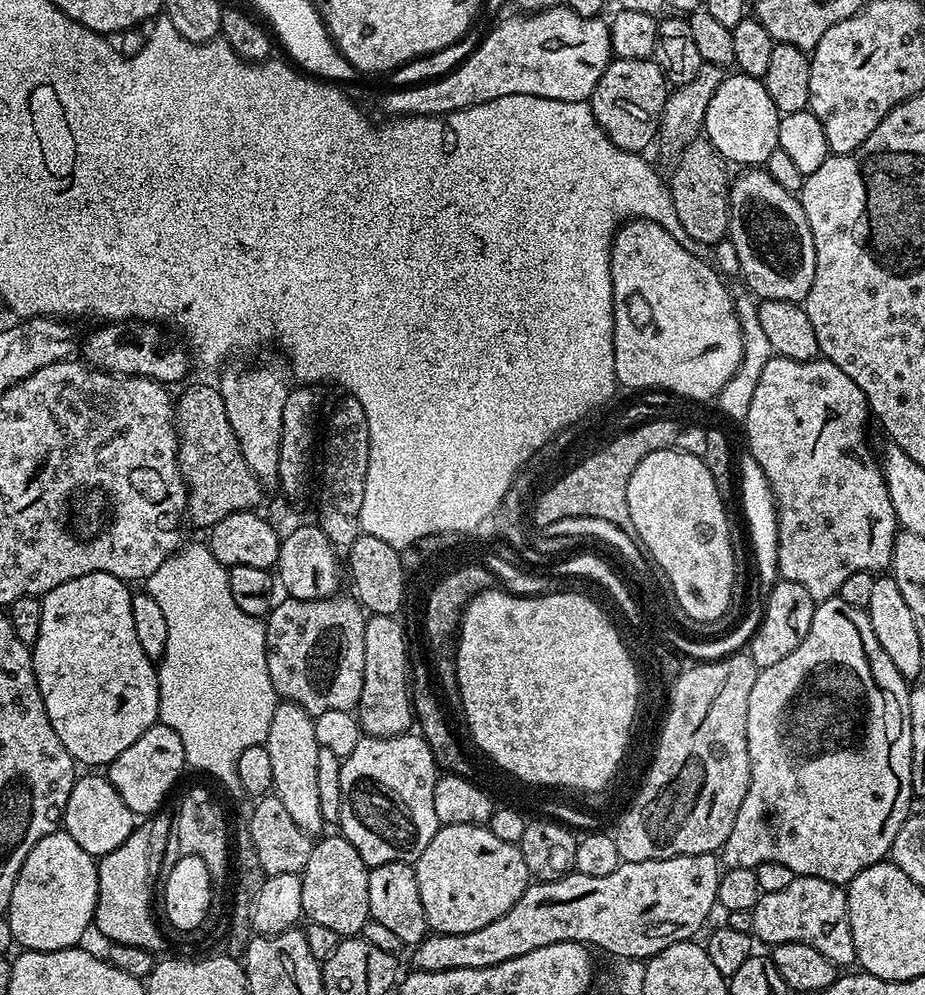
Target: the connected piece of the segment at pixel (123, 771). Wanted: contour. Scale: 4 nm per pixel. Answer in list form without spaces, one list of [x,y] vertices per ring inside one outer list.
[[[157,722],[142,734],[142,738],[138,738],[138,742],[134,742],[134,746],[126,746],[126,750],[107,765],[106,775],[118,794],[122,794],[126,806],[130,806],[137,817],[147,818],[163,805],[160,803],[167,798],[168,791],[175,786],[180,771],[185,771],[185,768],[182,738],[178,738],[170,726]]]

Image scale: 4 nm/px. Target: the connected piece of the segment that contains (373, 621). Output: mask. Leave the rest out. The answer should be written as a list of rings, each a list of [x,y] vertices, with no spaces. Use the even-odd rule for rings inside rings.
[[[369,615],[364,621],[364,681],[358,705],[361,729],[370,736],[403,736],[413,727],[408,636],[396,616]]]

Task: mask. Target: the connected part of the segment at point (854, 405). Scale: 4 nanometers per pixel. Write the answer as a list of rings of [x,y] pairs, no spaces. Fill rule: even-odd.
[[[773,355],[762,369],[762,376],[755,387],[754,398],[751,399],[750,412],[742,421],[744,432],[748,435],[747,451],[757,459],[758,464],[765,471],[769,480],[769,486],[776,497],[777,518],[780,521],[780,533],[778,534],[778,566],[779,579],[798,582],[798,586],[806,586],[806,594],[814,601],[829,600],[839,593],[842,582],[850,578],[855,572],[871,572],[880,574],[891,565],[892,551],[896,541],[898,525],[894,506],[890,506],[890,490],[886,490],[884,475],[880,469],[879,459],[868,448],[856,448],[864,440],[864,431],[870,424],[870,409],[868,400],[862,394],[862,390],[834,362],[823,358],[815,360],[795,360],[785,356]]]

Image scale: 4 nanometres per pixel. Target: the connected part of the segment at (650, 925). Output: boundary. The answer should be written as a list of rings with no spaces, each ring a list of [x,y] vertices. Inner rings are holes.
[[[690,854],[689,856],[675,856],[674,858],[651,860],[650,862],[630,862],[629,864],[622,862],[618,866],[618,870],[614,870],[614,874],[606,874],[606,878],[590,878],[590,874],[573,871],[557,880],[532,882],[522,894],[522,898],[518,898],[518,902],[514,902],[514,906],[510,906],[510,910],[506,910],[506,914],[502,914],[502,918],[494,918],[494,922],[490,922],[490,926],[482,926],[482,930],[470,930],[470,934],[442,934],[438,932],[425,936],[420,944],[415,945],[413,952],[416,953],[413,954],[412,960],[416,964],[413,965],[421,972],[478,970],[486,966],[498,966],[498,962],[510,962],[510,958],[518,958],[518,954],[530,954],[530,950],[538,950],[538,946],[550,946],[554,942],[566,942],[567,940],[575,944],[591,946],[593,949],[601,948],[602,951],[609,952],[612,958],[647,961],[649,956],[657,956],[662,950],[666,950],[666,946],[674,946],[678,942],[692,940],[695,937],[695,932],[707,922],[712,908],[717,907],[716,895],[718,894],[721,871],[721,861],[715,855]]]

